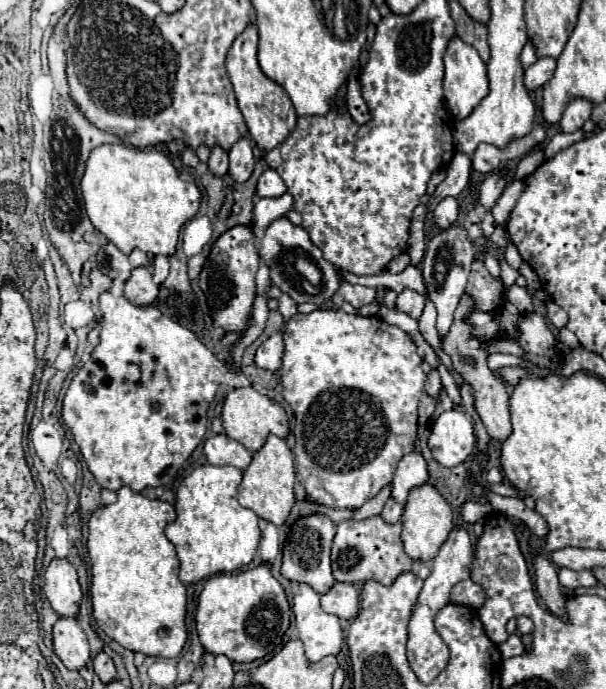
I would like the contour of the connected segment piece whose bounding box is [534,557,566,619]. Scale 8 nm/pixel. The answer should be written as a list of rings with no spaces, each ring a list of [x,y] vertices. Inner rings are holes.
[[[536,557],[534,571],[536,571],[536,589],[538,589],[540,597],[544,599],[544,603],[548,605],[550,613],[558,615],[560,619],[566,619],[566,599],[560,593],[556,567],[548,559]]]

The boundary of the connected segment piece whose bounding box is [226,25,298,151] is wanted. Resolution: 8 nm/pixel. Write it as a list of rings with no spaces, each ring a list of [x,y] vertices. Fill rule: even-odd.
[[[248,25],[246,31],[242,35],[238,35],[236,41],[232,43],[232,47],[228,51],[226,67],[228,67],[228,75],[230,75],[234,91],[236,91],[238,107],[248,125],[250,137],[256,141],[256,145],[262,151],[272,151],[290,135],[290,131],[294,131],[298,115],[296,115],[296,109],[294,109],[288,93],[284,91],[284,87],[274,83],[272,79],[268,79],[264,75],[264,71],[260,69],[258,59],[256,59],[256,47],[258,47],[258,31],[254,25]]]

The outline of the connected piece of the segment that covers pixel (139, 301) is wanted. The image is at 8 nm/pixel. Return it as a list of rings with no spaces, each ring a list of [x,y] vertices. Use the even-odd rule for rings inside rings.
[[[138,267],[132,271],[130,279],[126,281],[124,295],[134,305],[150,305],[158,297],[158,285],[152,281],[152,273],[148,267]]]

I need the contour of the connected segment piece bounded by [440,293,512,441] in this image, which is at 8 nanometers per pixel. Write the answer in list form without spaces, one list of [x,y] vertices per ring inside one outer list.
[[[464,293],[462,295],[462,303],[458,305],[458,311],[454,311],[454,323],[450,325],[450,331],[446,337],[440,339],[440,349],[452,359],[454,369],[460,373],[462,381],[468,383],[474,391],[474,407],[488,431],[490,437],[494,437],[496,441],[504,441],[512,427],[510,427],[510,413],[508,413],[508,399],[510,399],[510,387],[504,383],[504,379],[500,375],[496,375],[490,367],[488,367],[488,355],[490,351],[482,349],[482,341],[472,333],[472,325],[466,321],[470,313],[478,311],[474,299]]]

